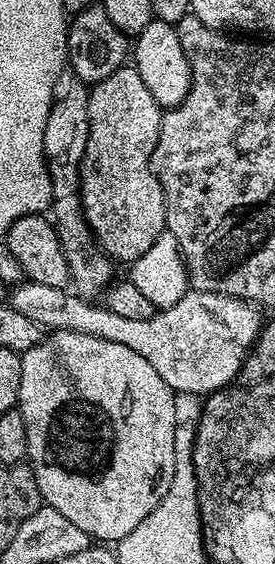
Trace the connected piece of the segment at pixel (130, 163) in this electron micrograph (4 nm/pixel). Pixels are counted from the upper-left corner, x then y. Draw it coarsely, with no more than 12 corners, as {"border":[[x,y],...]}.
{"border":[[135,65],[91,87],[80,206],[136,262],[165,233],[162,108]]}

